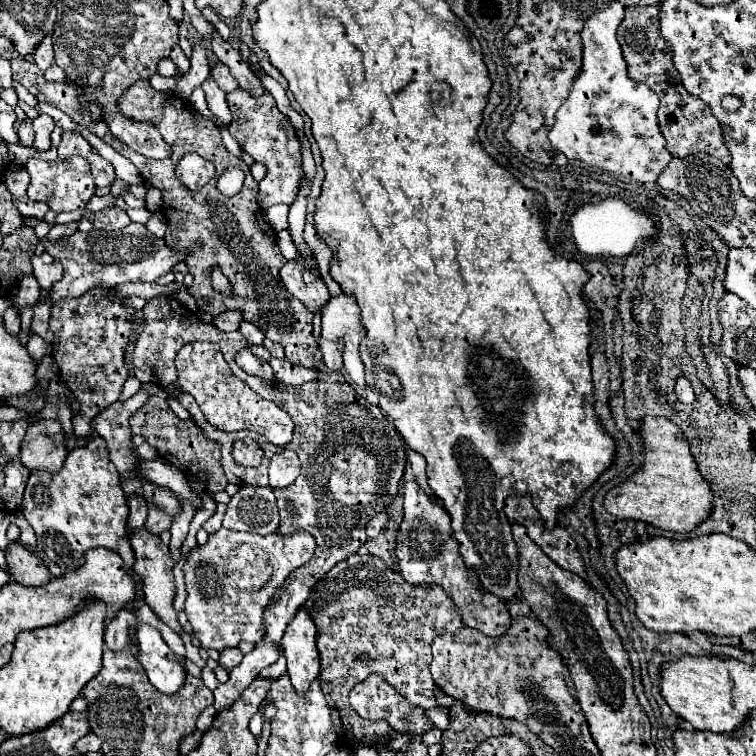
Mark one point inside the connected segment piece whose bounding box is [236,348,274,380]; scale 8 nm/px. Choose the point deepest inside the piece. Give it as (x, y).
(246, 360)

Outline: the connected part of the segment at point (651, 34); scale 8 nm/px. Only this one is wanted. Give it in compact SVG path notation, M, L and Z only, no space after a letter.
M660 4L644 8L626 8L626 18L618 28L618 42L628 64L628 76L650 86L650 90L660 98L658 126L666 138L666 150L672 156L684 158L694 152L706 152L720 158L726 166L730 164L730 152L722 138L720 122L708 110L708 104L692 98L680 84L678 70L672 62L670 44L660 36Z

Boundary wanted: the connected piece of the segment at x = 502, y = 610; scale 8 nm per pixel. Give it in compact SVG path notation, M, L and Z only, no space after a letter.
M412 476L404 480L404 520L398 526L394 554L398 562L398 574L414 586L440 586L460 610L464 626L476 628L490 638L500 638L506 634L510 628L508 608L496 596L478 590L476 578L470 578L470 570L464 566L458 552L458 542L454 538L448 512L442 504L432 500L432 496L426 494Z

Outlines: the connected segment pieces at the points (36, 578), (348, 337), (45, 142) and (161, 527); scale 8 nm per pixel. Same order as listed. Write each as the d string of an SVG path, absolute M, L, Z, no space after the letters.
M10 542L10 548L6 550L8 558L8 570L14 582L24 586L44 586L48 580L52 580L50 570L36 558L32 552L28 552L24 546Z
M344 294L330 298L322 314L322 336L326 340L342 340L344 344L344 370L358 384L364 384L364 364L358 354L358 346L364 338L360 308L356 302Z
M40 114L34 122L32 122L32 128L34 128L34 134L36 134L36 140L34 140L34 146L38 150L48 150L52 144L50 144L50 134L52 130L56 128L54 120L46 114Z
M146 500L146 504L148 504L148 518L146 518L144 528L146 528L150 534L156 534L156 536L160 536L162 532L170 530L172 516L166 514L166 512L162 512L156 504L152 504L152 502L148 502L148 500Z

